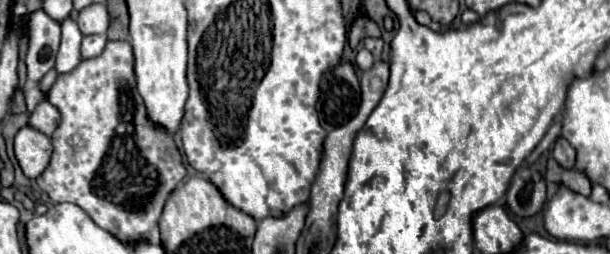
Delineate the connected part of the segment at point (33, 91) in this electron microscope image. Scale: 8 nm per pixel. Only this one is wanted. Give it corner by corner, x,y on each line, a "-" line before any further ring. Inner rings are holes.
24,86
22,88
24,90
24,96
26,96
26,104
28,106
36,106
38,102
42,102
42,98
46,98
42,92
40,92
40,88
38,86

